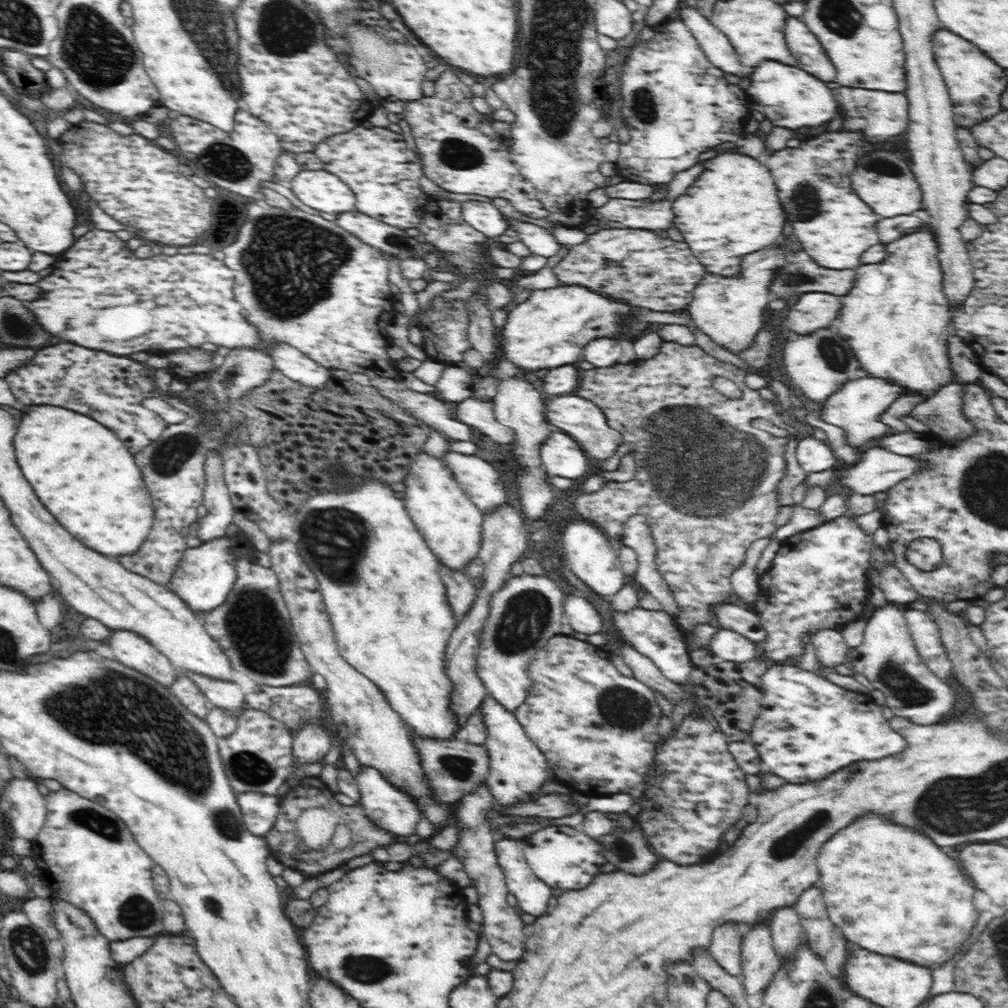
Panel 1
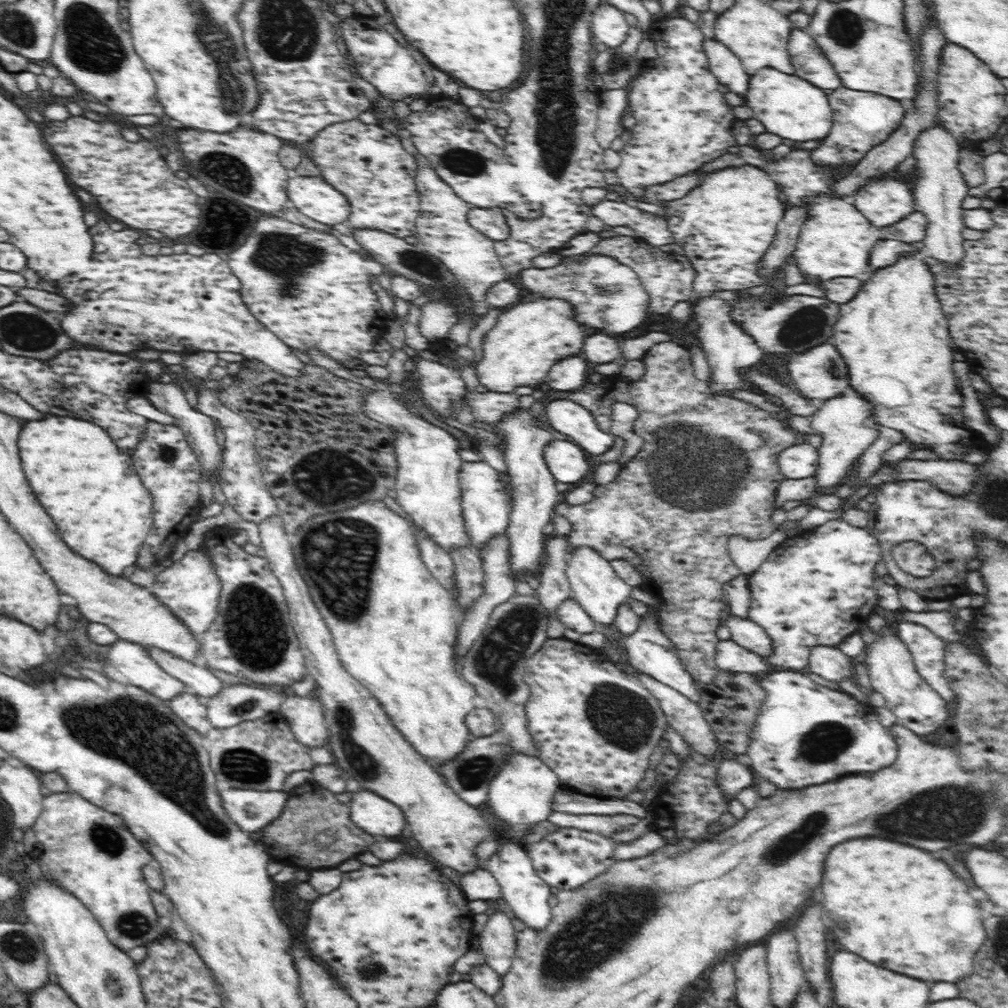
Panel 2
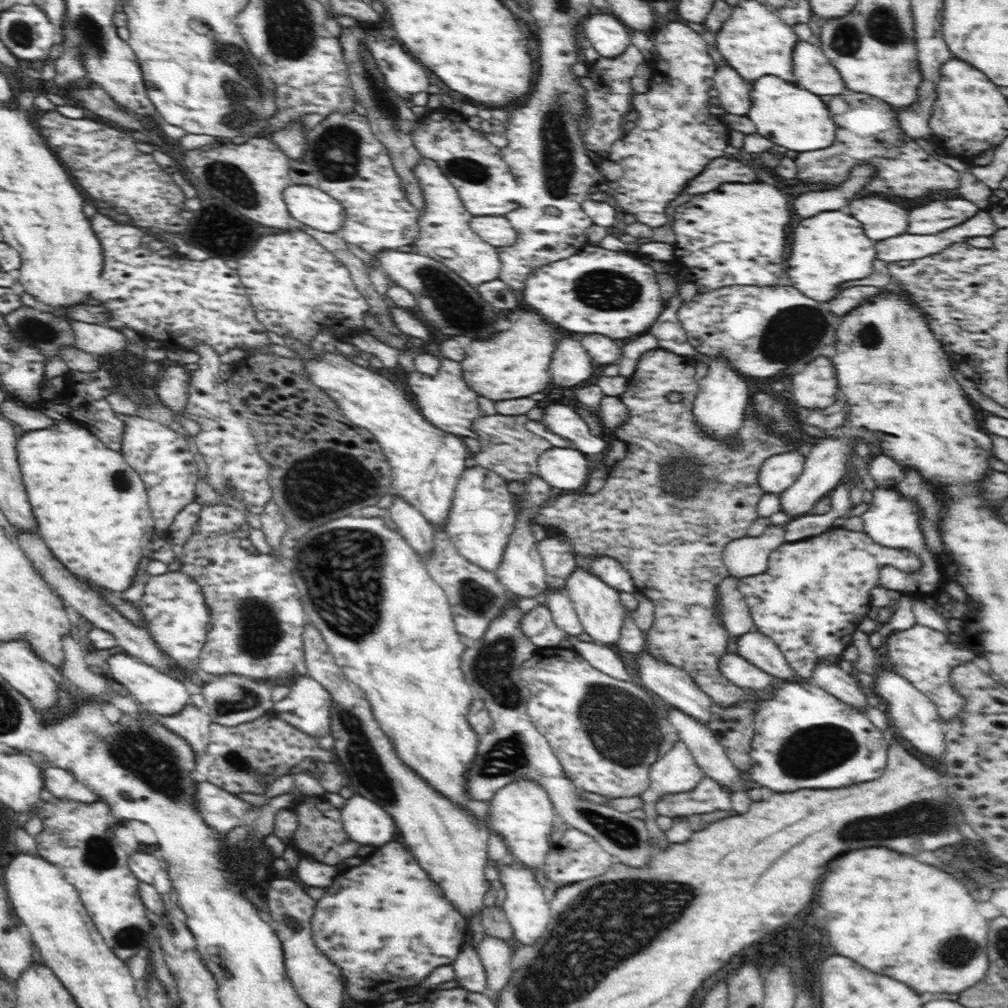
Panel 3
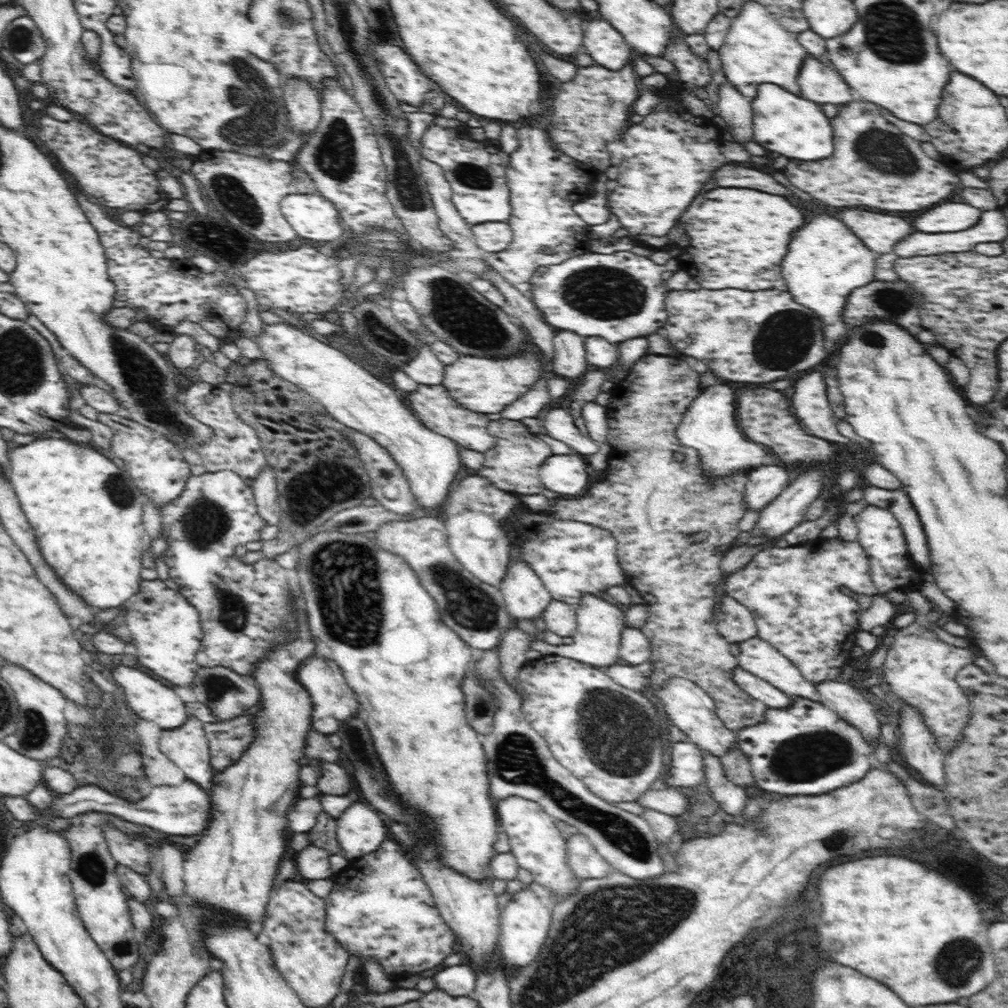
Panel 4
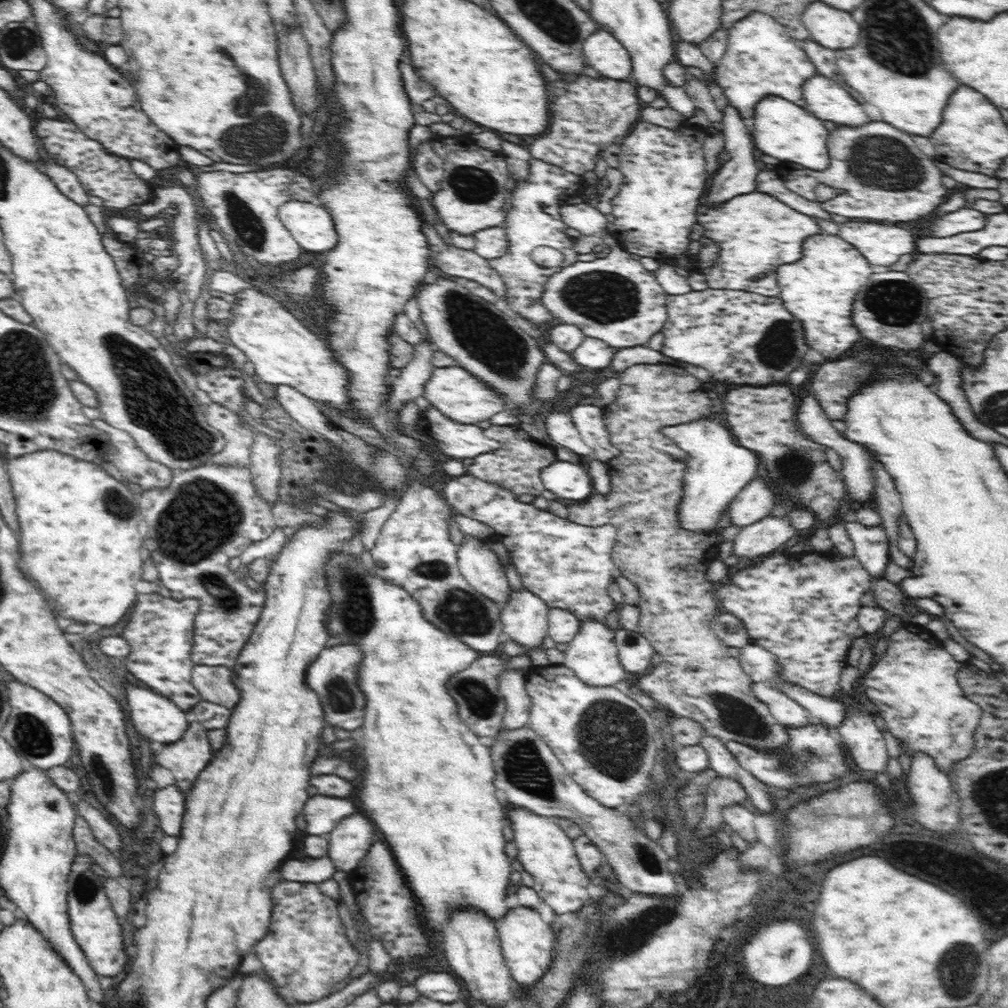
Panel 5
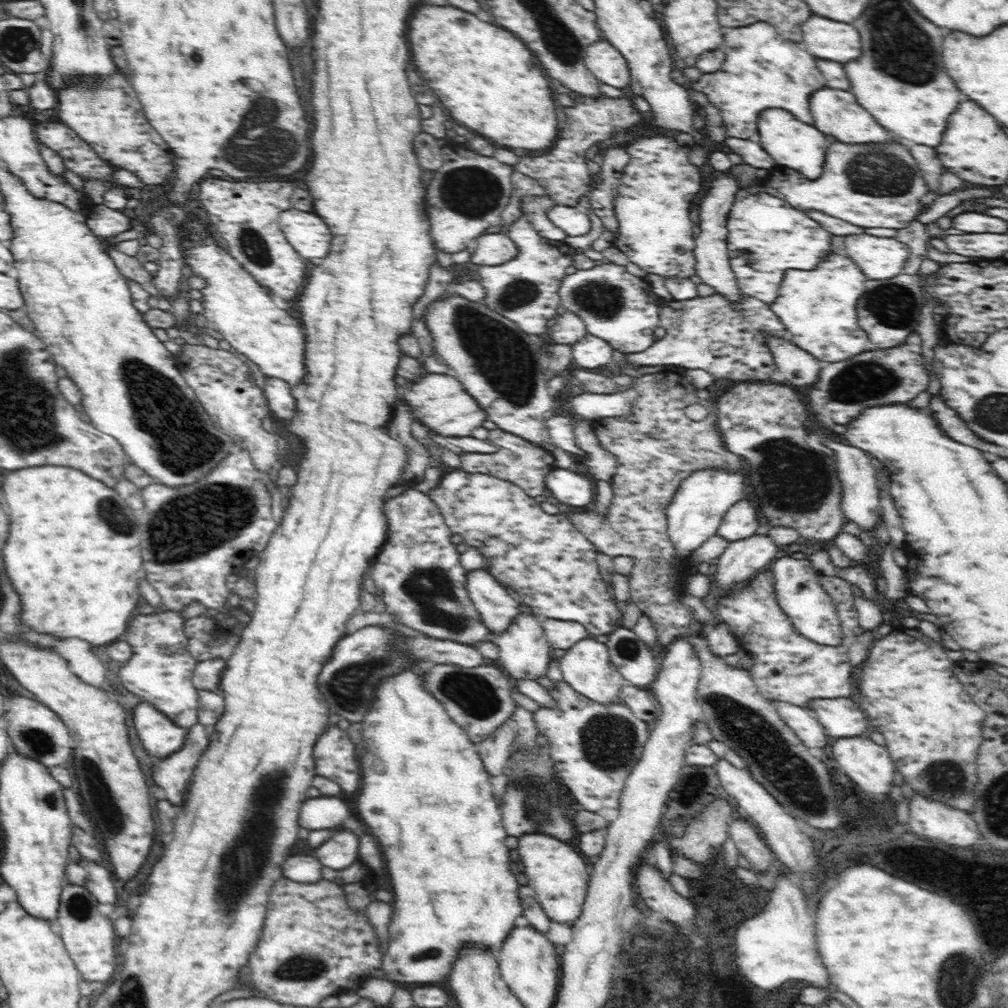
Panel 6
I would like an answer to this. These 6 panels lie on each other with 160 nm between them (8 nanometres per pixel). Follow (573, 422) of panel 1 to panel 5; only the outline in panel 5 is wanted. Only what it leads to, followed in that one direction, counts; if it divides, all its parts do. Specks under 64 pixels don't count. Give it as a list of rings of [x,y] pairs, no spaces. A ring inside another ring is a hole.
[[[553,412],[546,418],[546,428],[544,430],[548,436],[564,448],[569,448],[572,452],[580,456],[590,456],[594,449],[590,448],[576,429],[568,412]]]

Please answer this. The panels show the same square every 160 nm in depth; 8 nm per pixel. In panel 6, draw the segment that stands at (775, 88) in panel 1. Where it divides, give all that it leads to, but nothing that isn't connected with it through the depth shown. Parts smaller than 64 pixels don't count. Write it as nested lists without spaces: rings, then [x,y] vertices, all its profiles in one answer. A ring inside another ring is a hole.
[[[774,108],[774,110],[762,110],[762,118],[758,122],[758,134],[760,147],[774,158],[776,166],[796,168],[806,176],[808,180],[818,180],[823,174],[826,150],[830,146],[831,139],[820,132],[814,124],[804,124],[794,118],[794,114]]]

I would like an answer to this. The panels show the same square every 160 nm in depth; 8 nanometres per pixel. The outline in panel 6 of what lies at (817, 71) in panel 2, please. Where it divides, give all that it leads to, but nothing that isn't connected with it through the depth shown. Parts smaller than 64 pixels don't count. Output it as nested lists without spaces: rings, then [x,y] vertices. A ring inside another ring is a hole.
[[[832,87],[815,90],[809,98],[814,126],[831,140],[850,145],[900,144],[902,140],[878,124],[878,121],[857,101],[854,93]]]

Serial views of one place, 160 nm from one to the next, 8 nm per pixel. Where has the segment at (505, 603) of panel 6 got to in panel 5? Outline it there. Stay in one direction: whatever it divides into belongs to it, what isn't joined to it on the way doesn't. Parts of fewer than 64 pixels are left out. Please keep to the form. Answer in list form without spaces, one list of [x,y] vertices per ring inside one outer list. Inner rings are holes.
[[[464,535],[463,542],[457,546],[457,563],[462,576],[480,596],[498,603],[498,607],[509,599],[512,589],[506,570],[486,541]]]

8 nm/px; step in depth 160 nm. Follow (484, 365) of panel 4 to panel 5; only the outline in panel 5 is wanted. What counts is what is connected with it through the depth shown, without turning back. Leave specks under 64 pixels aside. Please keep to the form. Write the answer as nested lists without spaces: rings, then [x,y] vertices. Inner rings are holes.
[[[456,364],[444,368],[433,367],[431,377],[424,384],[423,396],[430,405],[434,405],[453,422],[471,426],[490,420],[494,414],[506,409],[506,401],[500,397],[498,391],[494,391],[490,385],[476,379],[472,373]]]

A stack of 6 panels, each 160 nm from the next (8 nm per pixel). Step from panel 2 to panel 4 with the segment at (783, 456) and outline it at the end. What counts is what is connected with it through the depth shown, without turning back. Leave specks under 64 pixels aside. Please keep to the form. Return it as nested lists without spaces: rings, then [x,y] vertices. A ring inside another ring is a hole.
[[[784,464],[757,466],[748,472],[744,501],[746,510],[761,511],[768,506],[788,485],[788,468]]]

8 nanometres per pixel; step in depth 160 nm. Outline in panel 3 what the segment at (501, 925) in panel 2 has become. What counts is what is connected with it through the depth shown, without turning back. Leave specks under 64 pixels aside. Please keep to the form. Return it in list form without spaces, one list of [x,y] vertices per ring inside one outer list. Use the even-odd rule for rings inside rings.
[[[484,935],[478,955],[486,969],[487,988],[498,994],[508,984],[512,974],[512,948],[502,938]]]

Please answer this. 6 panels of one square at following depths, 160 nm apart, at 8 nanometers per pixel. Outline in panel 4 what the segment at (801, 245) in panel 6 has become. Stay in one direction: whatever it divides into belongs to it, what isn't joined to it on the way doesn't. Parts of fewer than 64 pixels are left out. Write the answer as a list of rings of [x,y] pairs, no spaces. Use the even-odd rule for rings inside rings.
[[[716,188],[716,190],[710,190],[702,196],[698,196],[688,208],[686,208],[686,214],[682,214],[682,224],[684,224],[684,230],[686,234],[690,236],[690,244],[685,248],[685,254],[679,255],[676,259],[680,262],[680,269],[685,270],[690,274],[690,277],[696,279],[700,286],[706,290],[722,290],[722,289],[740,289],[740,290],[766,290],[766,289],[778,289],[786,291],[787,285],[780,272],[780,262],[782,258],[786,256],[788,252],[788,242],[792,240],[794,236],[794,230],[798,230],[800,226],[804,226],[804,216],[802,212],[792,206],[786,198],[782,196],[776,196],[776,194],[766,194],[766,192],[758,192],[758,190],[752,190],[752,188]]]

